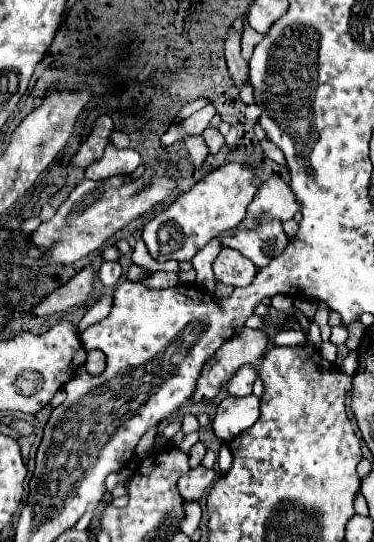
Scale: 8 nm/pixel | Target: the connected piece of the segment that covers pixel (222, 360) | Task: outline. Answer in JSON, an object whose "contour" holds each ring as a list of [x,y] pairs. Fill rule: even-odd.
{"contour":[[[249,329],[241,333],[241,337],[233,337],[217,349],[217,353],[205,363],[201,377],[197,381],[197,389],[193,391],[193,401],[213,399],[219,389],[237,373],[237,369],[245,363],[257,363],[267,347],[267,335],[259,329]]]}

